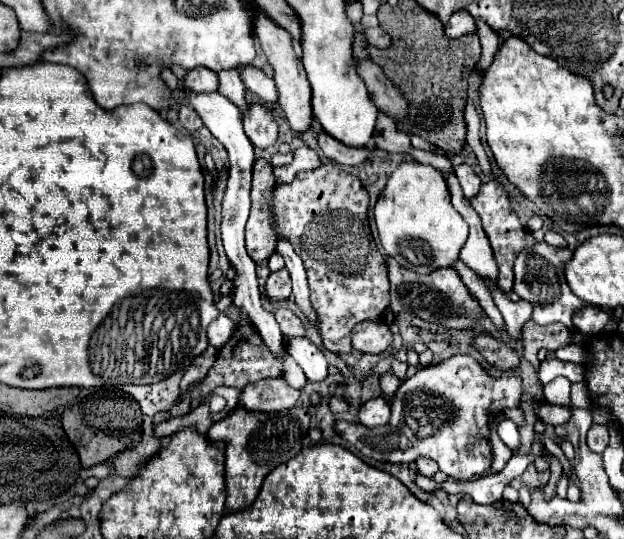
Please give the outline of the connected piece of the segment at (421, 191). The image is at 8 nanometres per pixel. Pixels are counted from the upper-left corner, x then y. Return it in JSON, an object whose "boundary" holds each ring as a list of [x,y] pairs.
{"boundary":[[[402,162],[394,170],[374,206],[374,218],[386,254],[416,274],[452,266],[468,236],[468,224],[450,204],[442,172],[420,162]]]}

